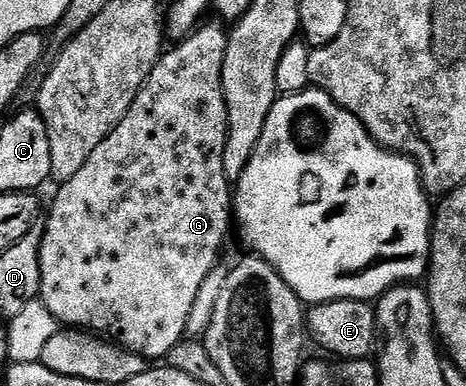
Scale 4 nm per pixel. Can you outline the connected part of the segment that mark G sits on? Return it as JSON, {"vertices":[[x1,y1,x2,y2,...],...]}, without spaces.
{"vertices":[[204,22,195,28,193,34,180,39,175,48,164,50,155,68,143,82,133,105,129,105,129,113,121,117,117,129,89,153,89,161,73,173,68,183,58,188,55,200,51,203,51,212,43,223,43,240,39,250,41,285,39,298,43,300,45,309,53,313,53,317,67,329,82,329,94,333,114,344,118,344,131,354,139,354,148,361,163,361,171,354,178,343,184,342,187,335,187,318,193,310,193,301,197,301,197,293,201,285,205,285,205,277,220,262,219,250,227,239,227,230,233,227,233,187,225,173,225,141,227,140,227,102,223,92,223,66,227,52,228,28,222,22]]}

